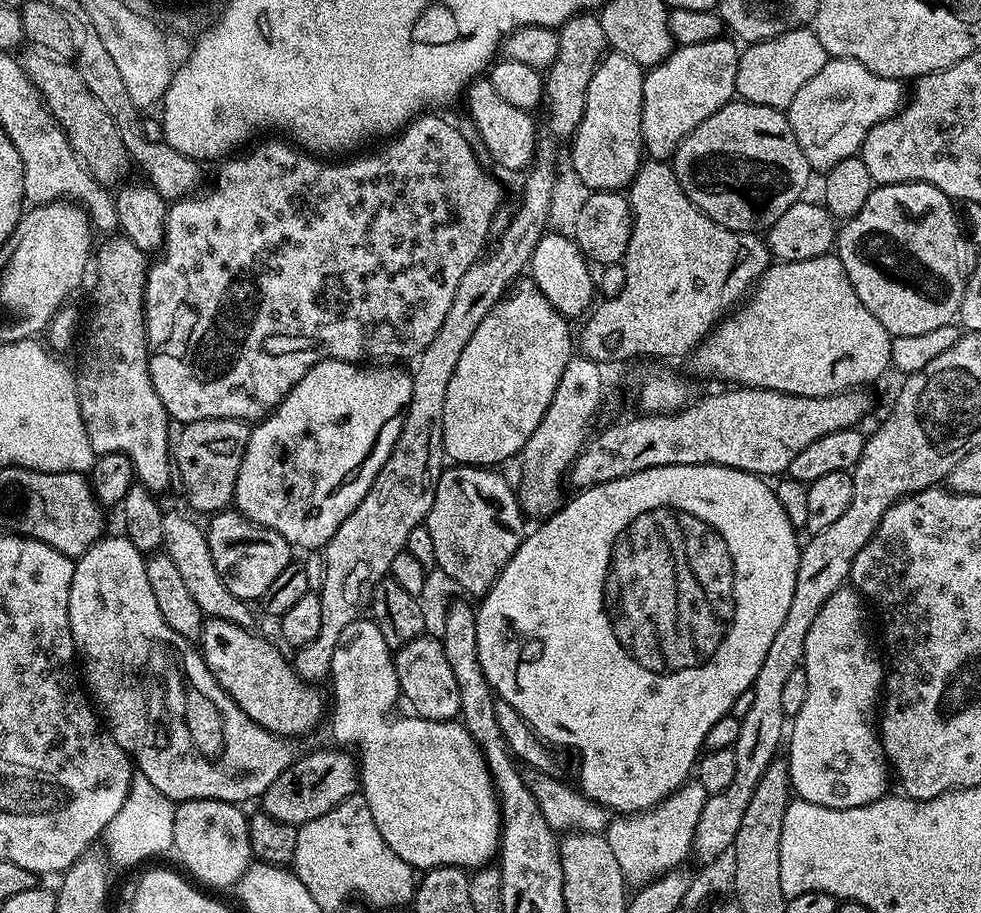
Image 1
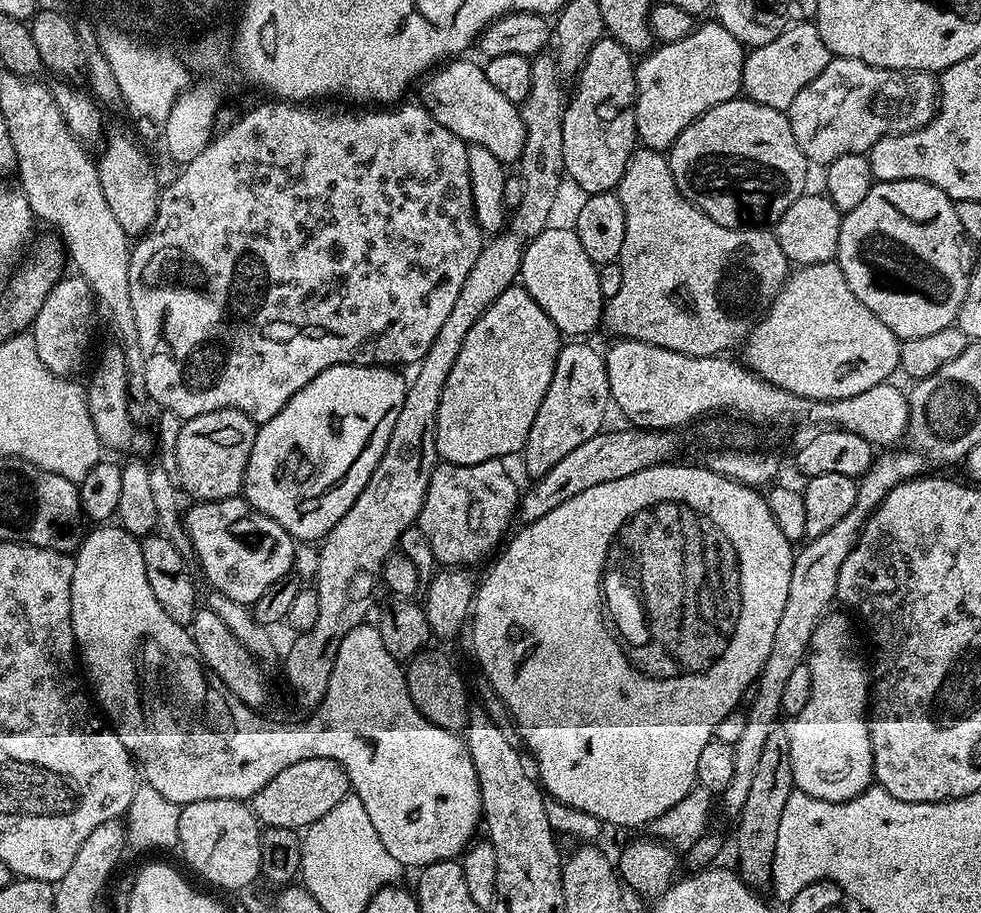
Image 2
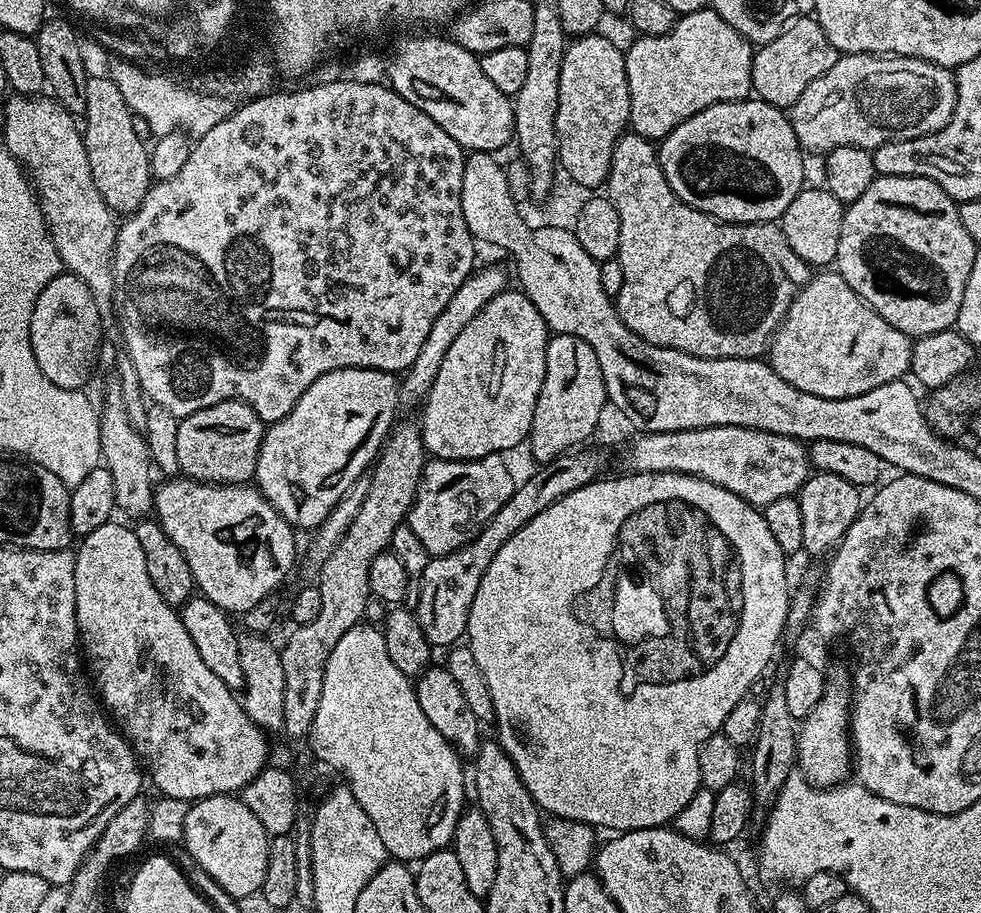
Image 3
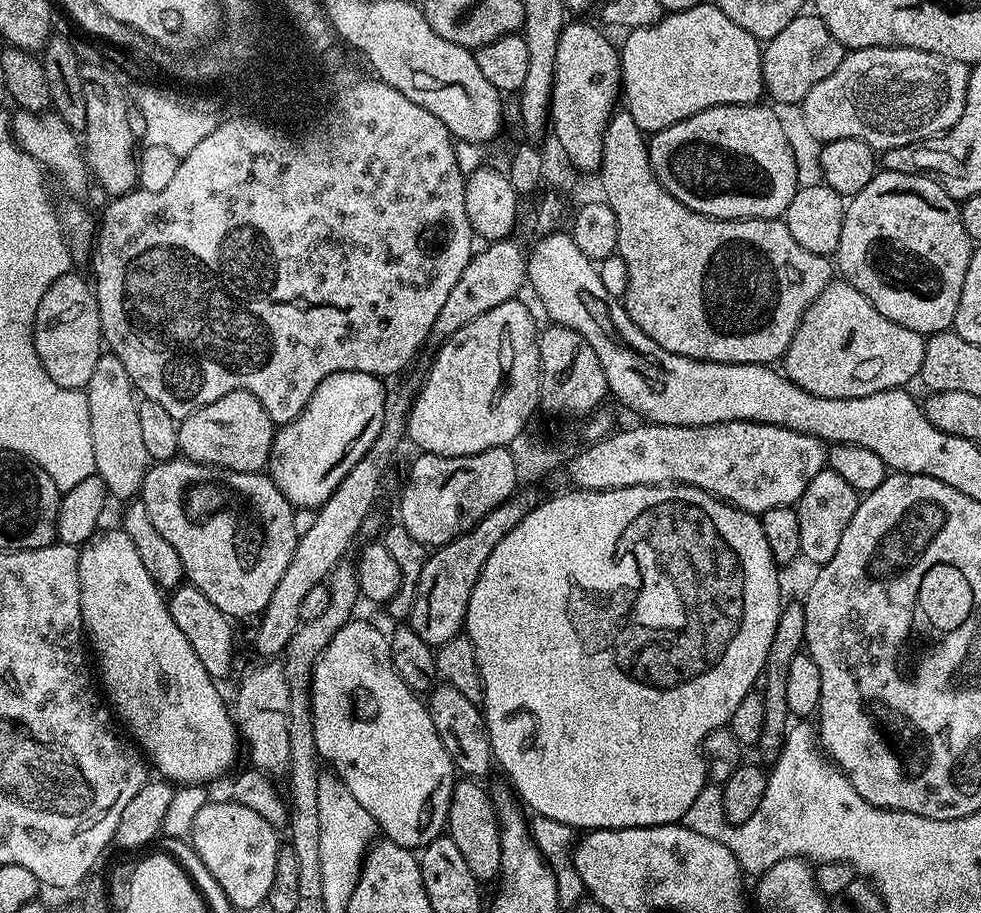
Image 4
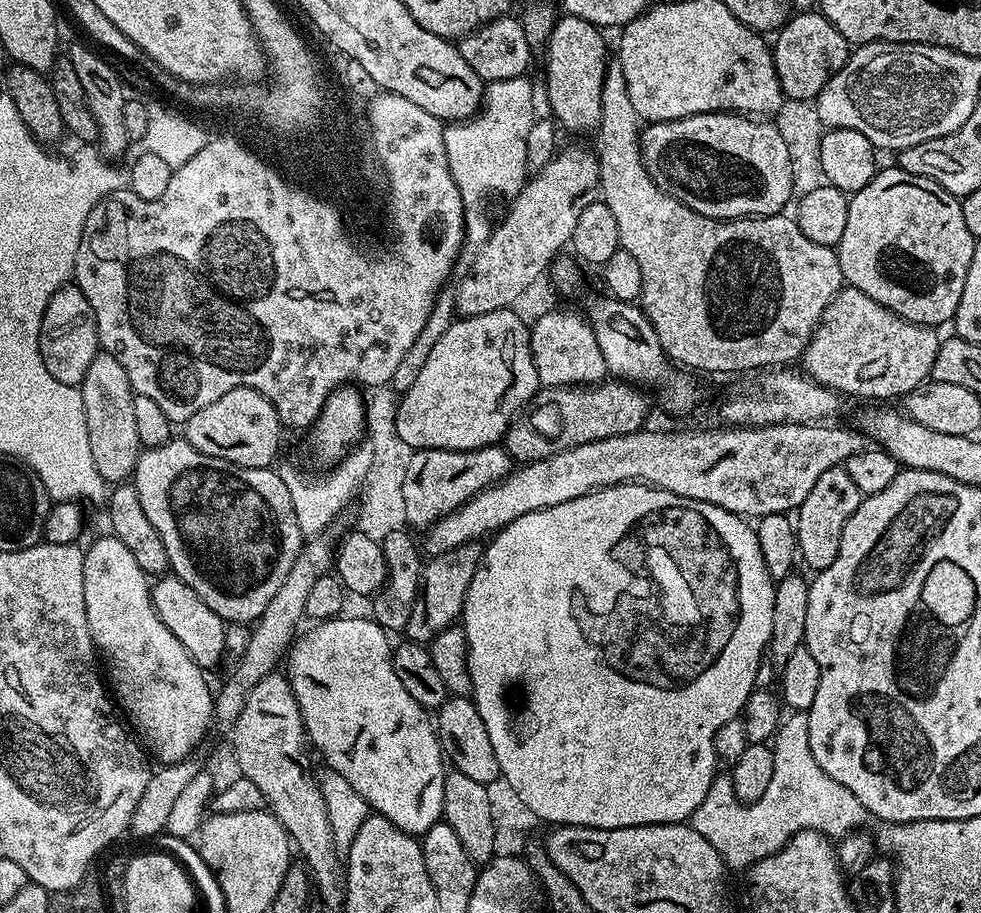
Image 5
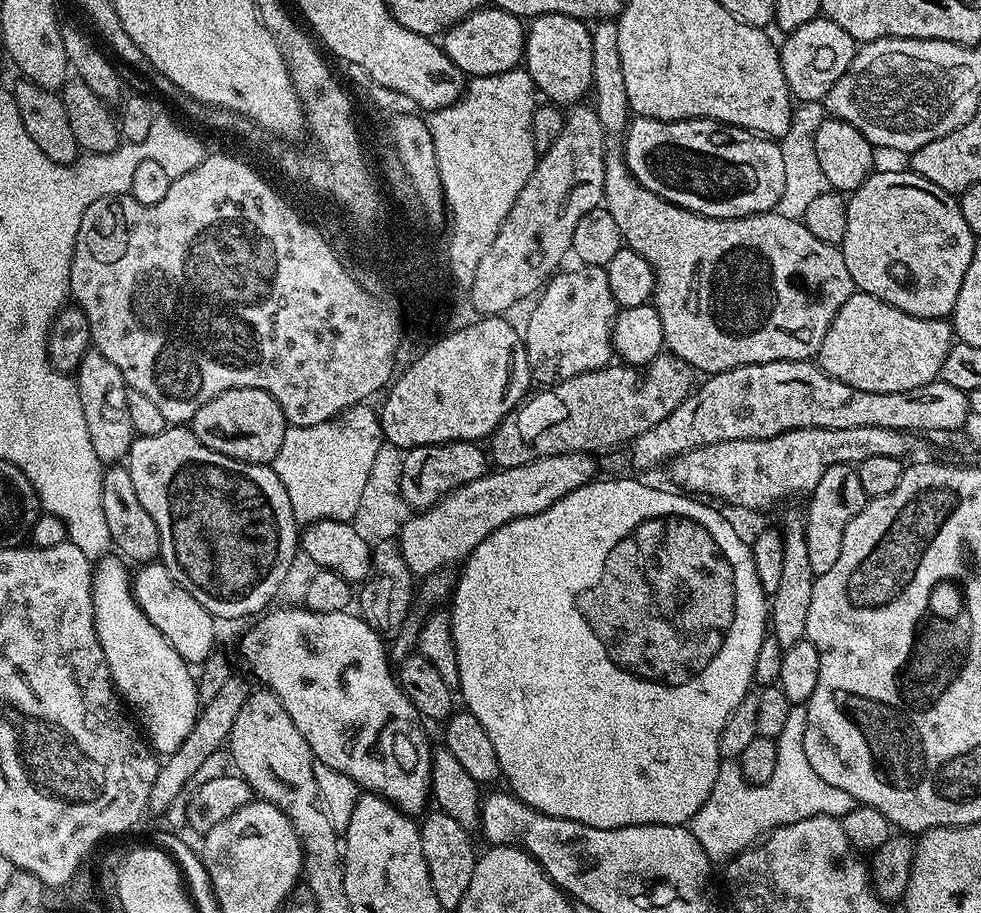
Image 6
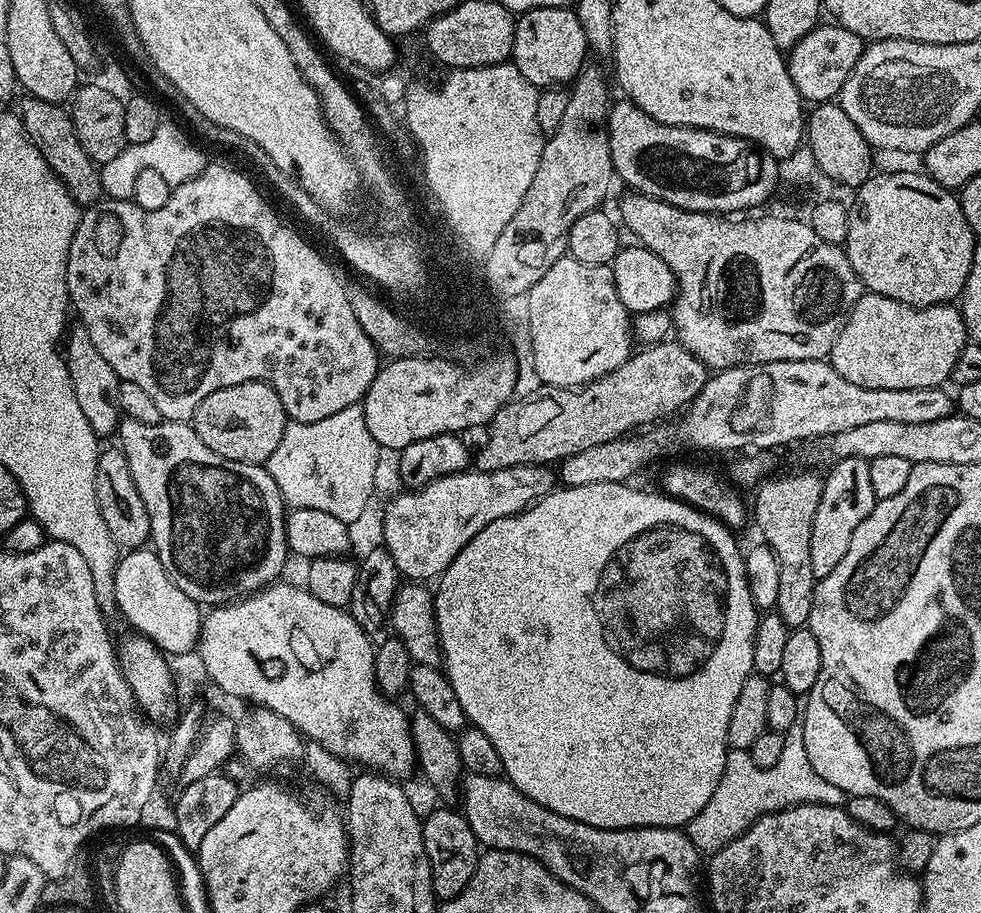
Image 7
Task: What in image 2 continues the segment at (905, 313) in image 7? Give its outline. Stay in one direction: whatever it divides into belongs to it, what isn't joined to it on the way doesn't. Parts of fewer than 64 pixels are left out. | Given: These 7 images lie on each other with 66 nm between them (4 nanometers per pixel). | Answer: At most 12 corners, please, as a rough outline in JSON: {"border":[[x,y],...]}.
{"border":[[840,265],[797,267],[743,341],[807,400],[891,381],[901,343]]}

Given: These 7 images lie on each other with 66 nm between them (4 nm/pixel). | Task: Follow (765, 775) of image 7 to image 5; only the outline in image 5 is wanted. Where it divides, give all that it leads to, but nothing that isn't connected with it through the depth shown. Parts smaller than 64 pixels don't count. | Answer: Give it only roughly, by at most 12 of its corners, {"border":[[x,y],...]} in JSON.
{"border":[[810,718],[774,737],[766,794],[717,774],[690,826],[747,870],[801,830],[843,838],[862,802],[810,754]]}

